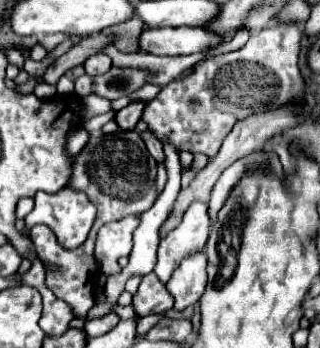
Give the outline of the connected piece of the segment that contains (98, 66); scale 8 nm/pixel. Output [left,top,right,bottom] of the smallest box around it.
[83,53,111,77]

